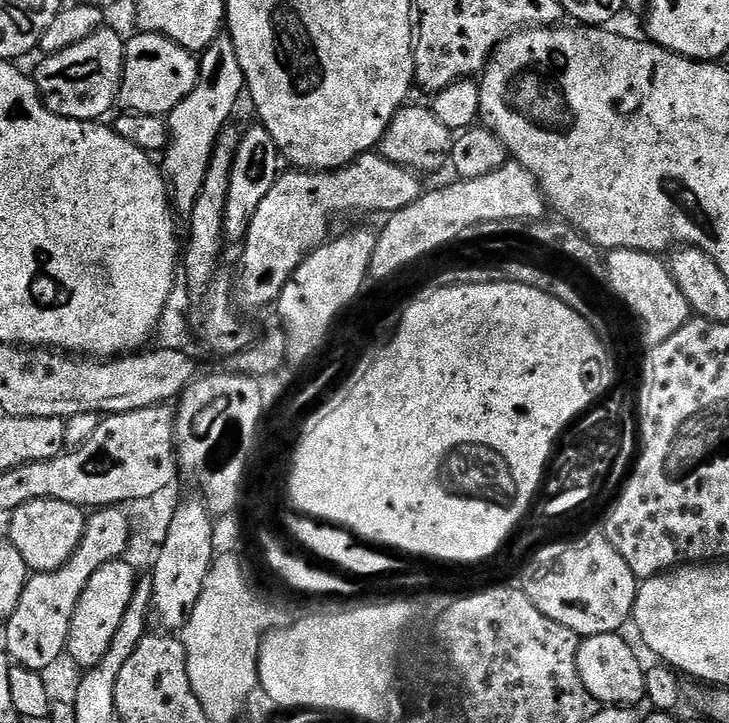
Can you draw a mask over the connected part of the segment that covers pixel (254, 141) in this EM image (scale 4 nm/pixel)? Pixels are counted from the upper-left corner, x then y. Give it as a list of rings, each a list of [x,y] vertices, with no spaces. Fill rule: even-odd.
[[[253,122],[248,129],[245,127],[240,133],[240,141],[232,156],[230,190],[226,198],[224,238],[229,245],[239,245],[248,237],[248,227],[254,218],[254,210],[258,210],[262,198],[270,194],[270,186],[274,186],[281,171],[282,153],[280,147],[274,142],[274,138],[270,138],[270,130],[266,130],[259,122]]]

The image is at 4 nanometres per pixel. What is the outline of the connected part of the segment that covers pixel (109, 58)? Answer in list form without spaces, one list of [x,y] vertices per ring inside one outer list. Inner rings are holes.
[[[102,27],[75,46],[45,55],[34,71],[36,88],[44,107],[62,118],[103,121],[104,115],[118,104],[125,43],[126,40],[114,30]]]

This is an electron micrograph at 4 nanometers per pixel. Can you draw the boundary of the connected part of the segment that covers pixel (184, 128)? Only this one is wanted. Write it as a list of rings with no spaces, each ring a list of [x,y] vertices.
[[[222,34],[210,42],[205,52],[199,53],[200,69],[198,70],[198,82],[190,94],[174,110],[168,113],[168,146],[162,153],[162,171],[170,185],[170,196],[174,201],[174,208],[181,217],[191,217],[194,210],[194,202],[200,193],[202,182],[206,182],[206,174],[210,170],[210,158],[216,148],[216,139],[229,127],[232,115],[236,112],[236,103],[246,92],[242,66],[238,66],[238,54],[234,50],[234,42],[231,36]]]

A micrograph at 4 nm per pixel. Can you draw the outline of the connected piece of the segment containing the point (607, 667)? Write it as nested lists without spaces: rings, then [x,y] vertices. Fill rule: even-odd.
[[[611,632],[581,639],[576,659],[576,675],[584,683],[585,693],[591,699],[593,696],[598,702],[597,705],[636,706],[639,700],[645,699],[645,665],[640,665],[635,650],[622,637],[623,635]]]

